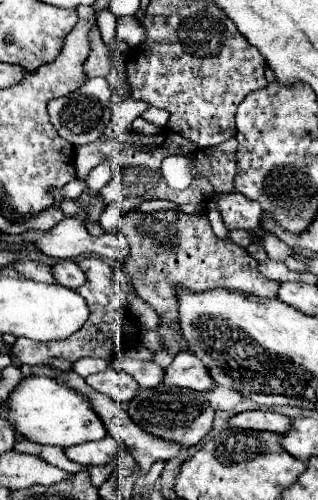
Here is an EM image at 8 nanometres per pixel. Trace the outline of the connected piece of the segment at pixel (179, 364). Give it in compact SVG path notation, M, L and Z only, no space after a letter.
M178 352L172 360L172 364L164 370L164 384L190 388L190 390L210 390L214 388L212 378L208 376L208 370L192 352Z

